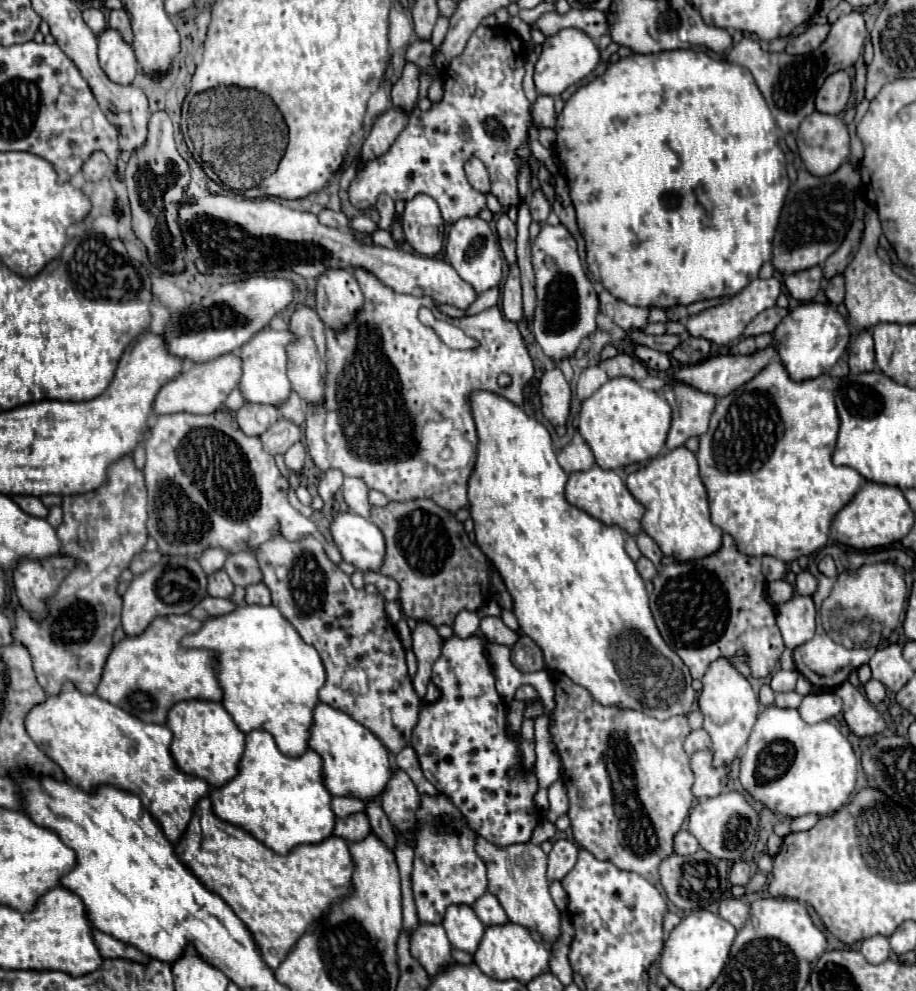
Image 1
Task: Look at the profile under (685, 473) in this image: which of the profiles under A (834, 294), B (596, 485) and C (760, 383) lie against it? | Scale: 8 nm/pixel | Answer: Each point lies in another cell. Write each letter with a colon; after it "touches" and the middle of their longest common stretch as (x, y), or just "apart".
A: apart
B: touches (636, 501)
C: touches (707, 496)

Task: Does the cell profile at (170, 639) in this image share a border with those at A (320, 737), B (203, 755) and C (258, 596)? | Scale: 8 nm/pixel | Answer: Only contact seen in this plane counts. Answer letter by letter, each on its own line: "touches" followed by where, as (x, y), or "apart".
A: apart
B: touches (188, 699)
C: apart

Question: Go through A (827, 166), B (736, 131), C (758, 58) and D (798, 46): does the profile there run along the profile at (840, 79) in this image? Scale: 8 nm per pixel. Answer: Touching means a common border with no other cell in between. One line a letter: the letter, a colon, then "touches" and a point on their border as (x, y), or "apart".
A: touches (827, 113)
B: apart
C: touches (822, 84)
D: apart

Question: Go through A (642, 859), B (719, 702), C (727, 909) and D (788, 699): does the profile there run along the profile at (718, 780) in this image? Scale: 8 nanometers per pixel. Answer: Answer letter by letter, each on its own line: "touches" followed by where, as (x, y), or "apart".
A: touches (693, 778)
B: touches (712, 761)
C: apart
D: apart

